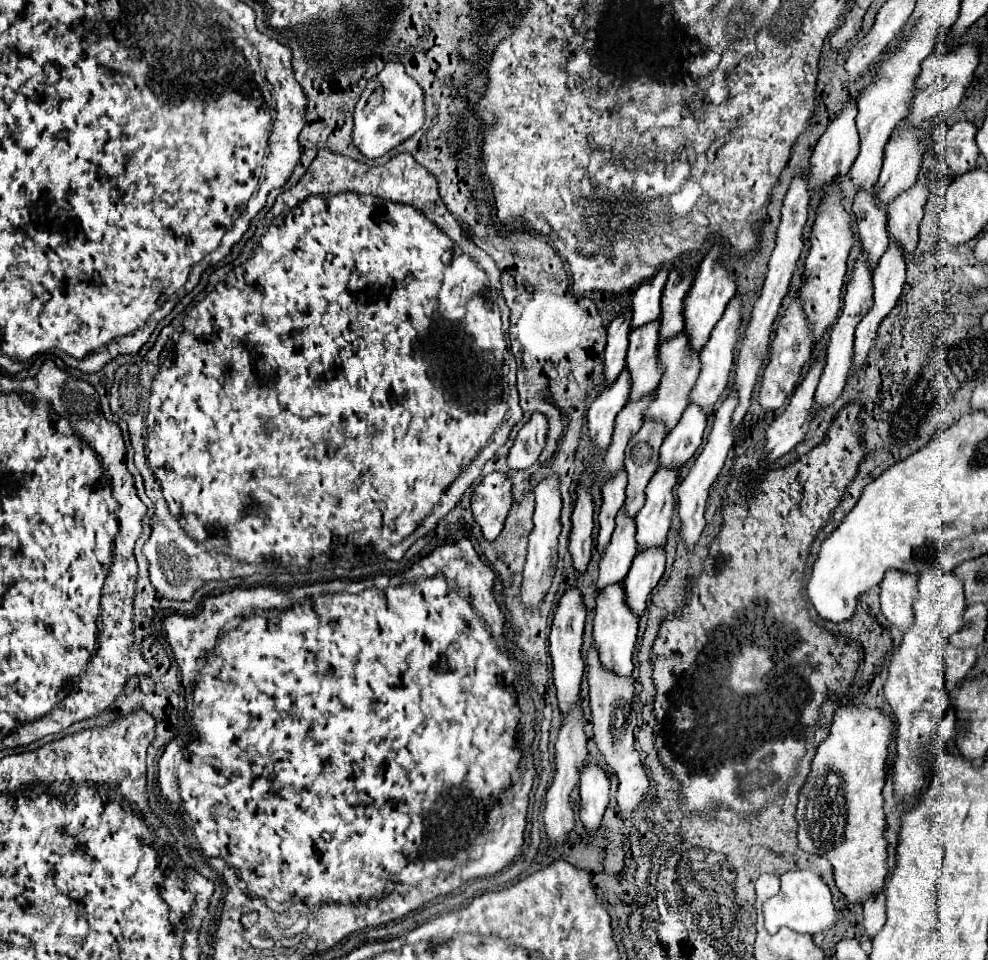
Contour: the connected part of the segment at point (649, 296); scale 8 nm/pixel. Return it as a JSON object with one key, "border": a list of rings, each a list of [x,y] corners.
{"border":[[[662,268],[656,276],[642,282],[640,288],[634,292],[634,298],[632,298],[632,322],[630,322],[632,330],[658,320],[658,316],[660,316],[658,304],[660,304],[662,288],[666,284],[666,276],[668,276],[668,272]]]}

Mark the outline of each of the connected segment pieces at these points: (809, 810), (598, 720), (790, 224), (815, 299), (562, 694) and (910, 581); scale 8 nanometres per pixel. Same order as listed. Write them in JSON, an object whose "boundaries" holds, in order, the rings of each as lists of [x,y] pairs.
{"boundaries":[[[[840,704],[834,710],[828,738],[816,748],[816,756],[810,766],[810,774],[798,794],[796,822],[798,822],[798,846],[800,850],[814,850],[830,860],[834,866],[834,878],[840,892],[848,902],[864,902],[870,894],[876,894],[886,878],[886,820],[882,788],[886,782],[888,744],[894,730],[894,722],[878,708],[866,704]]],[[[592,646],[588,650],[588,684],[590,684],[590,710],[592,710],[592,724],[594,724],[594,742],[604,756],[604,762],[614,770],[618,778],[616,802],[622,816],[632,816],[638,812],[640,802],[646,798],[650,790],[650,780],[644,772],[640,762],[640,754],[634,748],[634,728],[636,716],[632,710],[634,698],[634,678],[622,678],[618,674],[608,672],[602,668],[598,660],[598,652]]],[[[796,176],[790,184],[790,190],[784,198],[784,206],[782,206],[782,220],[780,220],[780,226],[778,226],[778,238],[776,238],[776,248],[770,256],[770,262],[768,262],[768,272],[766,272],[766,278],[764,278],[764,286],[762,286],[762,292],[760,292],[760,298],[756,300],[754,308],[752,308],[752,316],[750,316],[750,322],[744,330],[744,338],[742,338],[742,346],[738,350],[738,358],[736,358],[736,376],[734,376],[734,388],[738,392],[738,406],[734,408],[732,412],[732,424],[738,426],[744,418],[744,414],[748,412],[748,406],[750,406],[750,394],[754,390],[754,384],[756,384],[756,378],[758,378],[758,370],[760,366],[764,364],[764,358],[768,354],[768,344],[770,344],[770,332],[772,332],[772,324],[778,316],[778,310],[780,310],[780,304],[782,304],[782,298],[786,296],[788,292],[788,286],[790,286],[790,278],[796,270],[796,260],[800,258],[800,252],[802,252],[802,228],[806,224],[806,218],[808,218],[808,202],[810,202],[810,194],[808,194],[808,188],[806,188],[806,178],[802,176]]],[[[828,188],[828,194],[822,198],[818,208],[818,218],[812,226],[810,236],[810,250],[804,262],[804,278],[798,298],[802,300],[804,314],[810,322],[814,344],[822,340],[828,326],[834,324],[840,312],[840,292],[844,284],[846,274],[846,258],[850,254],[850,248],[854,244],[854,232],[852,232],[852,218],[840,204],[840,194],[832,188]]],[[[572,586],[562,598],[554,612],[552,628],[550,628],[550,658],[552,658],[552,678],[556,686],[556,698],[558,698],[558,710],[562,716],[570,712],[580,702],[580,682],[584,672],[584,662],[580,658],[582,648],[582,632],[584,632],[584,618],[586,618],[586,606],[582,602],[578,586]]],[[[888,570],[880,588],[880,604],[884,618],[898,630],[906,632],[910,624],[914,624],[912,604],[916,598],[916,574]]]]}

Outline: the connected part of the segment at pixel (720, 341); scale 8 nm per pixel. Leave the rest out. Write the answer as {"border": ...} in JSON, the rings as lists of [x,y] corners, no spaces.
{"border":[[[734,298],[726,306],[724,316],[718,320],[718,324],[714,326],[714,330],[710,334],[710,340],[706,342],[706,346],[700,352],[702,370],[700,370],[700,376],[698,376],[694,388],[692,388],[690,396],[688,396],[690,404],[698,404],[700,408],[708,410],[708,408],[714,406],[714,402],[724,392],[724,388],[728,384],[730,370],[732,370],[732,362],[734,362],[734,346],[736,346],[736,340],[738,340],[738,326],[740,326],[740,298]]]}

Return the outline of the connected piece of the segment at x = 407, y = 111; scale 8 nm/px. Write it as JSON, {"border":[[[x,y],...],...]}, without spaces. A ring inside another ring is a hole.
{"border":[[[388,62],[384,70],[374,76],[356,108],[354,108],[354,128],[352,128],[352,144],[366,158],[380,158],[390,152],[394,146],[408,140],[414,132],[418,132],[424,124],[424,92],[414,78],[404,72],[400,62]]]}

